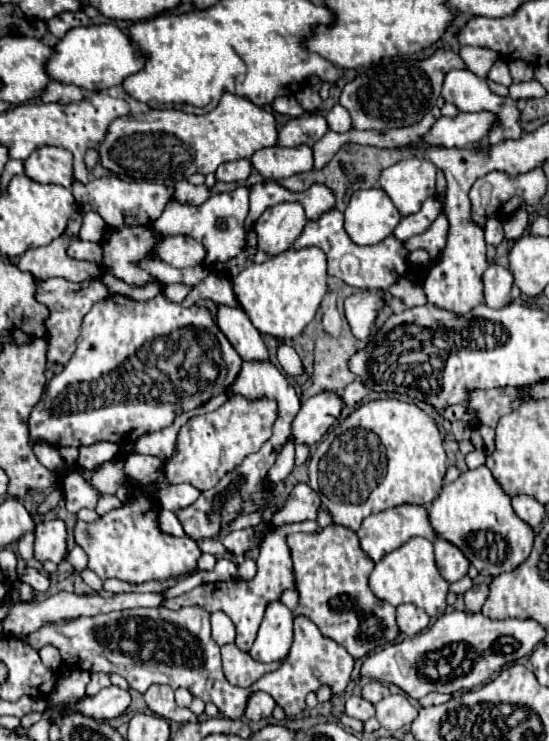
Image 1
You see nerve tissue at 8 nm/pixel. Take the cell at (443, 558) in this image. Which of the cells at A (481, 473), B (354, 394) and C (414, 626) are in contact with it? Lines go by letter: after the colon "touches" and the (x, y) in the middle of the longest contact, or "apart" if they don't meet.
A: touches (456, 547)
B: apart
C: apart

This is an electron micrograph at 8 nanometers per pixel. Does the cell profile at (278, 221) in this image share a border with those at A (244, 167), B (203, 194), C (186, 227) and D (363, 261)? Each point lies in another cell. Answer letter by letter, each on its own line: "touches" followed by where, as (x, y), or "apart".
A: apart
B: apart
C: touches (255, 238)
D: touches (299, 233)

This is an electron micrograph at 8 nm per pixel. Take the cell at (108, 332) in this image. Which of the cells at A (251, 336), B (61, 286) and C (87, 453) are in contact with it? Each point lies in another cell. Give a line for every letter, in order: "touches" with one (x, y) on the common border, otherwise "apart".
A: touches (222, 331)
B: touches (81, 327)
C: touches (99, 441)

